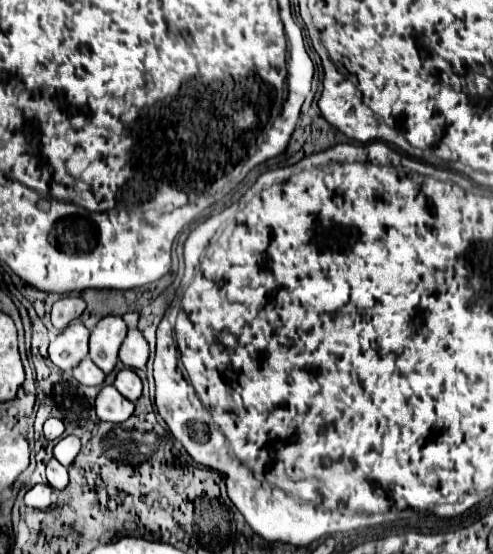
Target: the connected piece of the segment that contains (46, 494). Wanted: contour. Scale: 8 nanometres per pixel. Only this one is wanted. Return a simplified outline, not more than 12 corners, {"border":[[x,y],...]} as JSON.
{"border":[[34,485],[24,495],[32,509],[50,507],[50,485]]}

